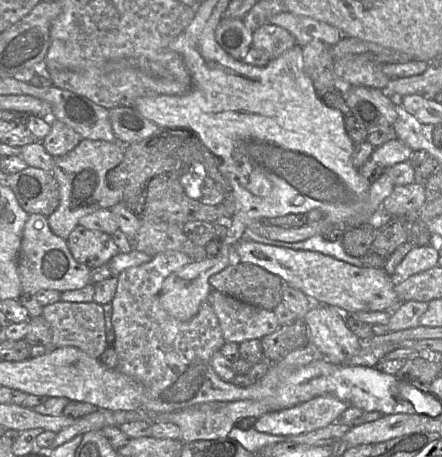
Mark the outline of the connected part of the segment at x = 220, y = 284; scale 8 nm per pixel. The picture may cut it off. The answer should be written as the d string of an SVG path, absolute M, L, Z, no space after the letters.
M238 260L209 278L212 289L267 310L274 310L282 301L282 281L256 264Z

